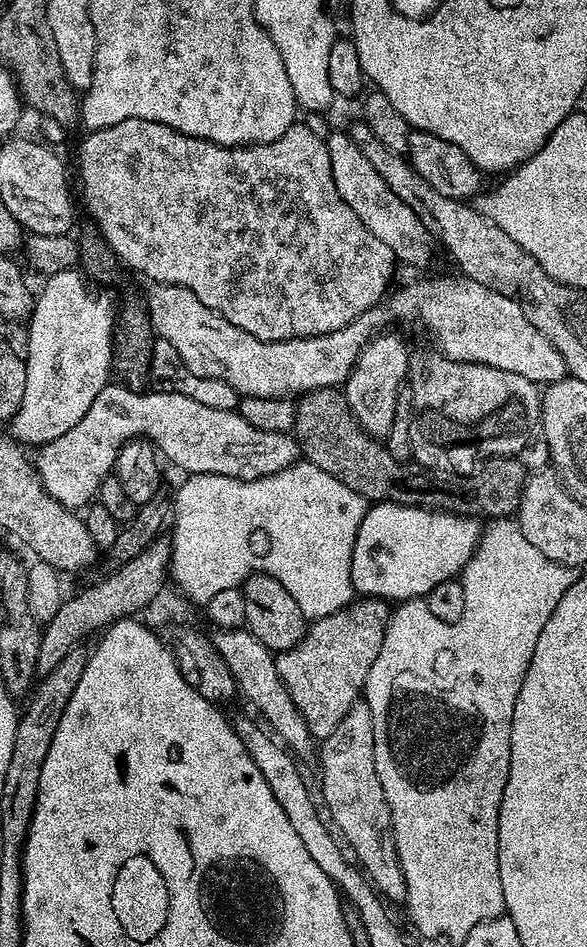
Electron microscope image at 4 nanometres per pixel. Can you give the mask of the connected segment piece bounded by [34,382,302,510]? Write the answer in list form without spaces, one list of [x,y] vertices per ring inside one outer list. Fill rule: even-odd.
[[[110,382],[102,390],[102,394],[98,394],[98,398],[94,398],[94,403],[90,405],[90,410],[86,410],[86,418],[82,418],[82,422],[78,422],[78,426],[74,426],[74,430],[66,430],[66,434],[62,434],[62,438],[54,438],[54,442],[39,445],[37,452],[40,453],[34,456],[36,474],[39,476],[45,490],[48,491],[61,506],[73,510],[80,510],[93,503],[93,501],[97,499],[102,481],[107,478],[107,476],[113,475],[120,448],[124,444],[129,444],[131,440],[137,438],[147,438],[151,440],[152,443],[156,445],[159,455],[163,457],[165,461],[168,459],[170,463],[177,464],[177,466],[184,471],[184,474],[195,474],[197,476],[201,476],[202,474],[214,474],[215,476],[233,476],[239,480],[257,480],[263,476],[278,474],[301,459],[302,453],[300,451],[300,445],[296,442],[295,435],[286,432],[267,432],[266,430],[258,430],[258,426],[250,426],[250,422],[246,422],[246,418],[242,418],[239,411],[214,410],[214,406],[202,406],[202,402],[194,402],[194,398],[186,398],[186,394],[174,394],[173,392],[162,392],[159,390],[151,390],[152,392],[148,391],[149,390],[144,390],[139,392],[130,388],[125,388],[124,385],[119,382]]]

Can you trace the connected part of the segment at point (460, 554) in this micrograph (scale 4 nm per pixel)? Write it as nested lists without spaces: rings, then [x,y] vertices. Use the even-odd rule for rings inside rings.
[[[376,502],[362,518],[354,538],[354,554],[350,558],[352,587],[361,597],[381,602],[407,602],[427,597],[434,586],[459,577],[476,553],[482,535],[482,524],[471,516],[455,516],[453,512],[434,512],[431,508],[415,508],[401,504]]]

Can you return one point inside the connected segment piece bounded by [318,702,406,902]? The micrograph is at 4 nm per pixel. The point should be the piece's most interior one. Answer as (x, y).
(348, 776)

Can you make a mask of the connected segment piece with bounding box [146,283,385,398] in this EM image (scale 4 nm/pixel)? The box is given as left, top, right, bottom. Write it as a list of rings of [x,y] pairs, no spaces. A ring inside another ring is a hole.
[[[153,283],[146,295],[148,317],[152,319],[153,333],[159,339],[170,342],[178,354],[182,354],[182,362],[194,374],[207,380],[224,380],[226,386],[234,386],[241,397],[257,396],[258,398],[296,398],[305,392],[313,392],[319,388],[340,388],[347,380],[352,368],[356,365],[364,345],[377,335],[378,330],[385,327],[383,307],[367,308],[354,322],[342,326],[342,330],[334,330],[321,336],[307,336],[293,340],[259,340],[254,334],[246,334],[234,322],[230,322],[222,314],[210,310],[202,302],[198,302],[198,294],[186,290],[181,284]]]

